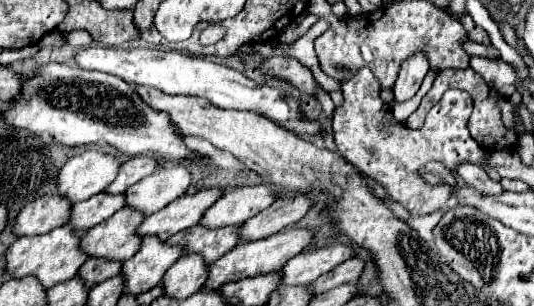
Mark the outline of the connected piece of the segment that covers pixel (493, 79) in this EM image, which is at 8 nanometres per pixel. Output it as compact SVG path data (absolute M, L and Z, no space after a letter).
M471 56L471 68L477 70L493 90L501 90L505 84L515 84L515 80L517 80L515 70L509 64L505 64L503 60L493 62L487 58Z

